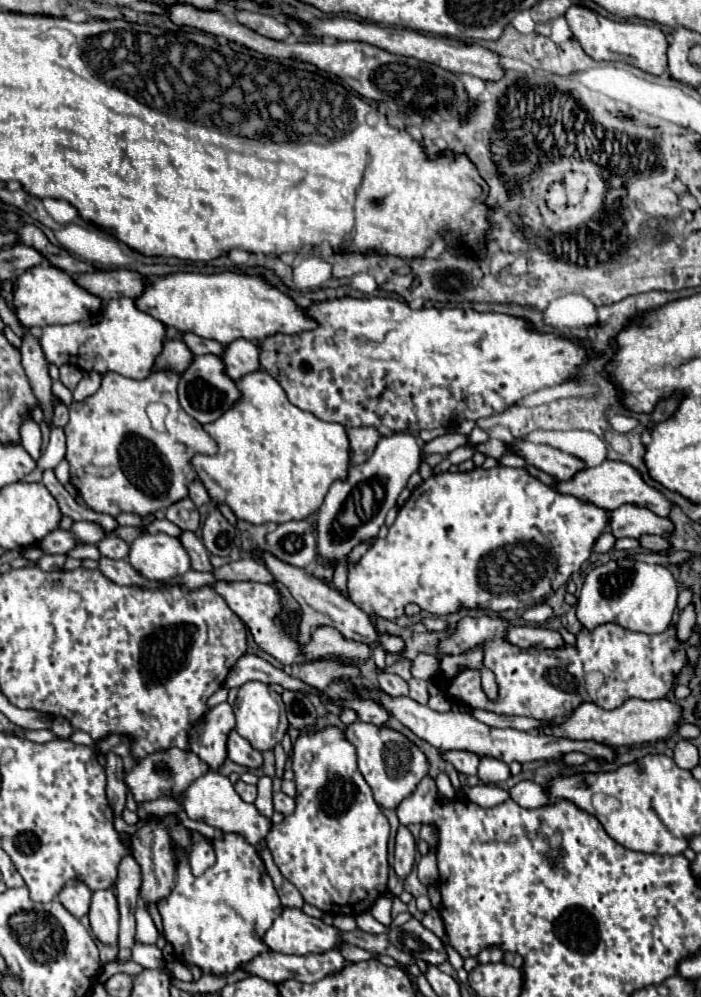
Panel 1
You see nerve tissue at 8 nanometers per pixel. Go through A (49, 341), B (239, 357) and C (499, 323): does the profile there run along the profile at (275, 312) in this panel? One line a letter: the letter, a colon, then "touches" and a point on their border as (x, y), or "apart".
A: touches (149, 314)
B: touches (243, 338)
C: touches (298, 332)

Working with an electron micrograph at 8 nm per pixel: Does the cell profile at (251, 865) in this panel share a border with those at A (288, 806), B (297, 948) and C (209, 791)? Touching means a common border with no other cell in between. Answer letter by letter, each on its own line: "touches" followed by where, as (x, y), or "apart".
A: apart
B: touches (269, 928)
C: touches (243, 836)

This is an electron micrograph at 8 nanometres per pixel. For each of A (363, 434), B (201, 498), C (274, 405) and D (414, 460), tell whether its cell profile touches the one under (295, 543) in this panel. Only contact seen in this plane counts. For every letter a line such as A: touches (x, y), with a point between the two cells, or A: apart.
A: apart
B: apart
C: touches (292, 520)
D: touches (316, 539)

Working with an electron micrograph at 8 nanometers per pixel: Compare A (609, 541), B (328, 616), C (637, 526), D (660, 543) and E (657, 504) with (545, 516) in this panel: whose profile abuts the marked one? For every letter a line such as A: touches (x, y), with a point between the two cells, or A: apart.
A: touches (598, 538)
B: touches (358, 606)
C: touches (609, 520)
D: apart
E: touches (581, 498)

